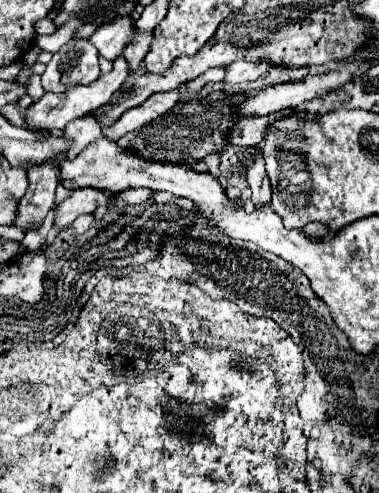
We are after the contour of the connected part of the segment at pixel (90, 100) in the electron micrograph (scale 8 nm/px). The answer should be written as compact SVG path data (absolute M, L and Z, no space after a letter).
M117 57L117 61L113 63L113 71L107 73L107 75L99 75L91 85L81 85L77 89L69 89L65 93L45 93L41 99L37 99L25 113L25 123L31 127L31 129L37 129L37 131L53 131L53 129L65 129L67 123L87 115L89 111L95 111L103 105L107 105L113 95L123 87L123 83L127 81L127 75L129 75L129 69L127 69L127 63L123 57Z

